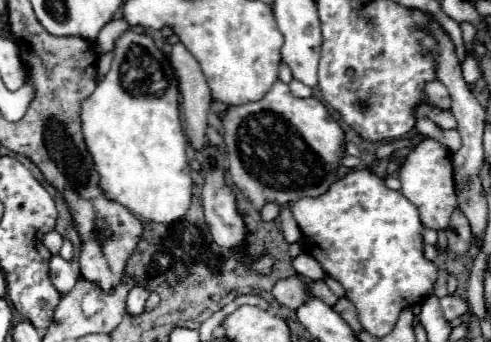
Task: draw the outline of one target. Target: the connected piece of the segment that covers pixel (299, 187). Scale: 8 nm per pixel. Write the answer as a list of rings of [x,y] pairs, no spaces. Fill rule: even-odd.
[[[276,80],[262,100],[242,106],[230,106],[220,116],[220,120],[224,126],[224,146],[232,180],[252,200],[252,204],[258,210],[268,200],[276,200],[278,204],[288,204],[296,202],[302,196],[320,196],[338,178],[338,162],[344,144],[342,128],[328,114],[326,106],[320,100],[296,98],[290,92],[288,84],[284,84],[282,80]]]

